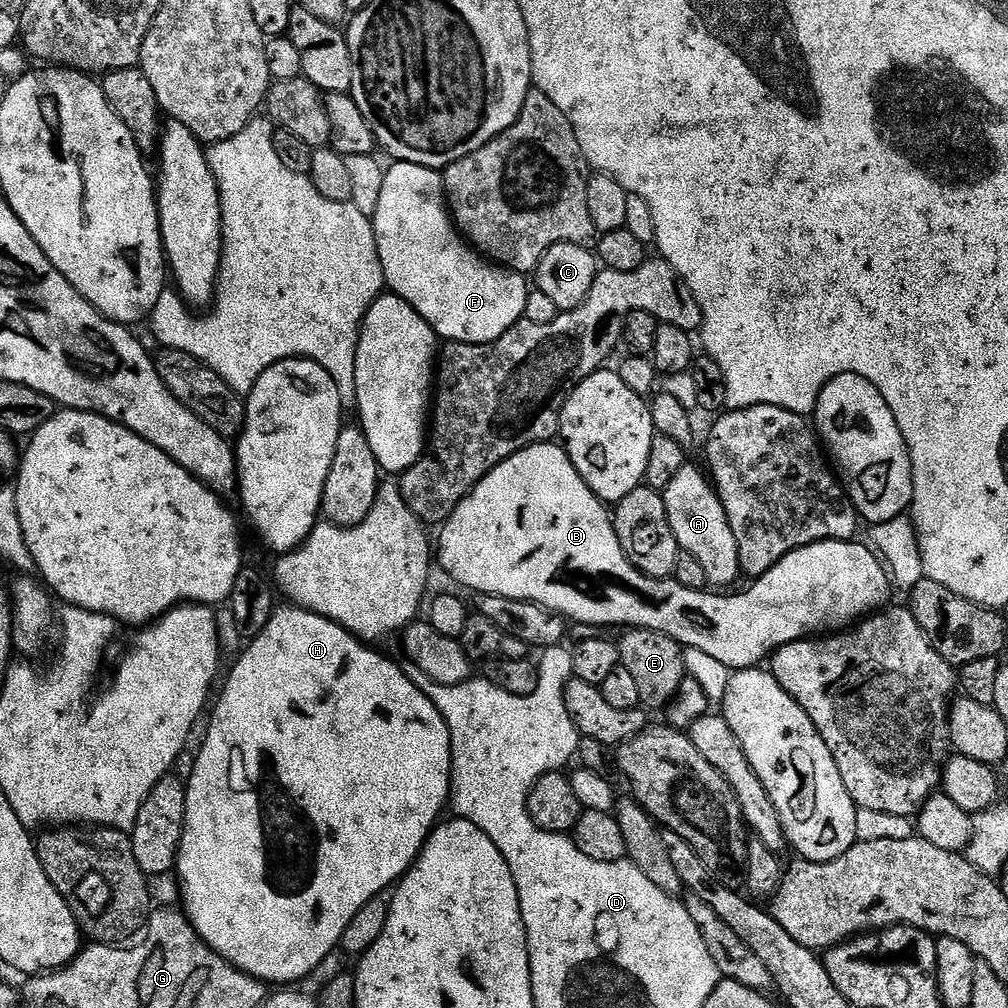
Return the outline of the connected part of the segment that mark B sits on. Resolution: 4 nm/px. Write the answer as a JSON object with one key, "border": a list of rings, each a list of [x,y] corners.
{"border":[[[549,442],[546,444],[535,444],[530,446],[526,450],[522,450],[518,454],[514,454],[510,458],[506,458],[506,462],[502,462],[498,466],[494,466],[494,470],[490,470],[490,474],[486,474],[486,478],[482,478],[482,482],[478,482],[478,486],[474,486],[474,490],[471,494],[461,502],[461,504],[456,507],[454,511],[450,514],[450,518],[445,520],[442,527],[439,529],[440,532],[440,544],[438,540],[438,564],[444,567],[444,572],[452,580],[457,580],[464,588],[469,588],[472,591],[472,594],[483,594],[486,596],[501,596],[502,598],[514,598],[515,600],[529,600],[535,604],[540,604],[544,608],[549,608],[551,612],[557,612],[562,617],[567,618],[569,621],[575,623],[586,623],[592,624],[594,627],[598,627],[601,630],[607,630],[607,628],[620,628],[619,630],[631,630],[634,628],[645,628],[646,630],[654,630],[658,634],[666,634],[670,638],[674,638],[678,643],[681,644],[684,648],[697,648],[702,650],[705,654],[710,654],[710,658],[715,658],[717,662],[722,662],[722,666],[726,666],[730,670],[739,670],[741,668],[754,668],[760,665],[763,665],[765,661],[771,657],[772,653],[777,652],[782,646],[786,646],[790,642],[795,640],[807,640],[809,638],[819,637],[821,634],[836,634],[841,630],[847,629],[849,626],[855,625],[857,622],[863,621],[865,617],[869,614],[875,613],[877,610],[883,609],[885,605],[889,603],[888,600],[888,588],[890,589],[890,577],[888,574],[887,568],[884,567],[879,556],[876,555],[875,551],[867,543],[856,544],[857,542],[849,542],[846,540],[823,540],[817,544],[811,544],[805,548],[795,548],[790,554],[786,554],[778,561],[777,564],[772,567],[769,572],[762,574],[761,576],[755,577],[751,581],[752,584],[749,586],[745,592],[740,592],[737,596],[724,596],[728,594],[721,594],[716,590],[705,590],[699,592],[698,590],[690,590],[686,586],[682,586],[674,578],[669,578],[666,580],[656,580],[652,576],[647,576],[645,572],[639,572],[630,561],[626,558],[626,554],[622,550],[622,546],[618,542],[618,534],[616,533],[616,525],[614,523],[613,517],[610,515],[609,509],[606,507],[603,500],[600,500],[595,496],[594,493],[590,490],[590,486],[586,486],[586,482],[582,478],[582,474],[578,474],[578,470],[574,466],[574,462],[570,462],[567,452],[564,451],[563,447],[559,443]]]}

